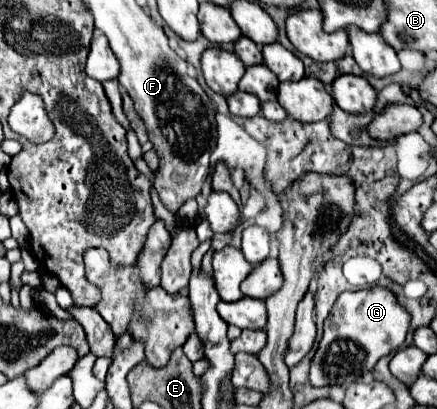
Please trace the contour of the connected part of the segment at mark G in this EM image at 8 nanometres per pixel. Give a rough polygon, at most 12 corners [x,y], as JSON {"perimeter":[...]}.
{"perimeter":[[392,291],[342,293],[310,367],[346,387],[404,343]]}

